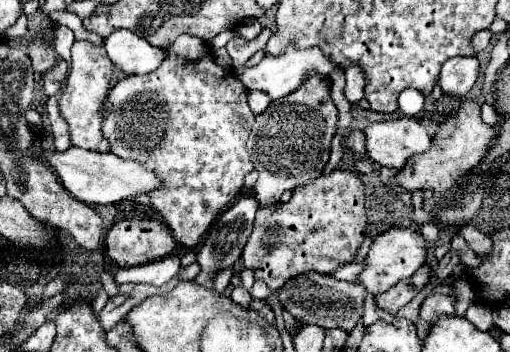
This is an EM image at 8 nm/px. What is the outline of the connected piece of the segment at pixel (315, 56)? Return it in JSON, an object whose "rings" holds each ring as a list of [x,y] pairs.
{"rings":[[[289,43],[279,55],[271,55],[271,53],[265,53],[261,63],[247,69],[247,67],[235,67],[233,73],[235,77],[247,87],[247,89],[259,89],[259,91],[265,91],[271,99],[281,99],[289,93],[293,93],[309,75],[317,73],[317,75],[329,75],[331,71],[335,69],[335,65],[325,59],[325,55],[321,53],[321,49],[317,47],[309,47],[309,49],[299,49],[295,43]]]}

